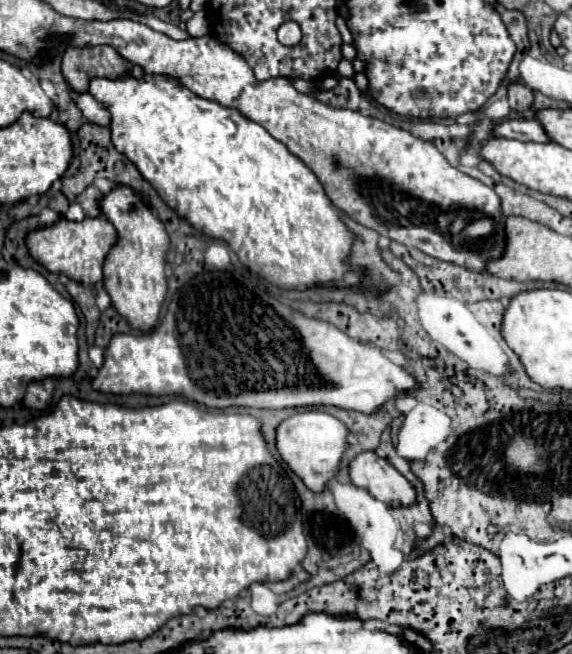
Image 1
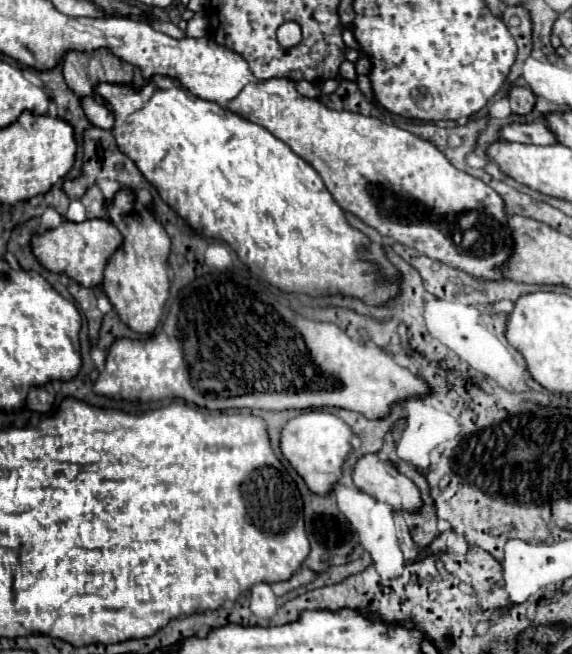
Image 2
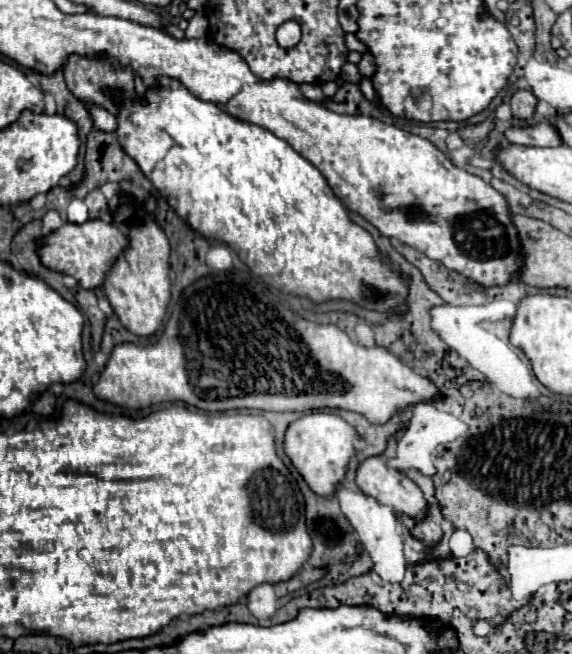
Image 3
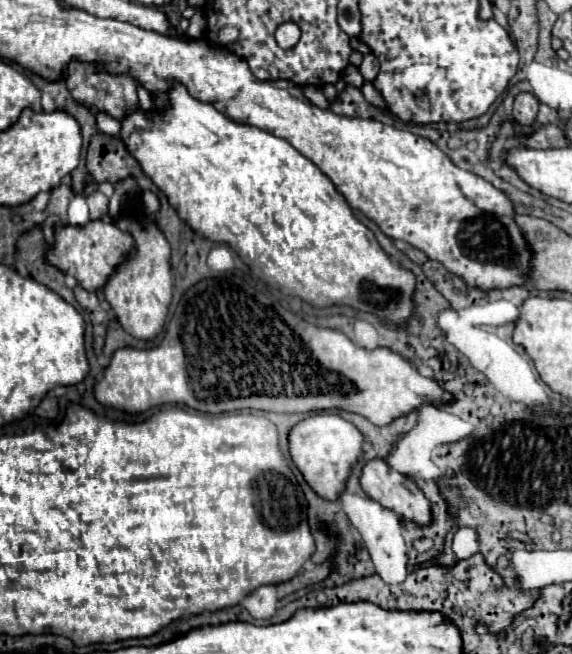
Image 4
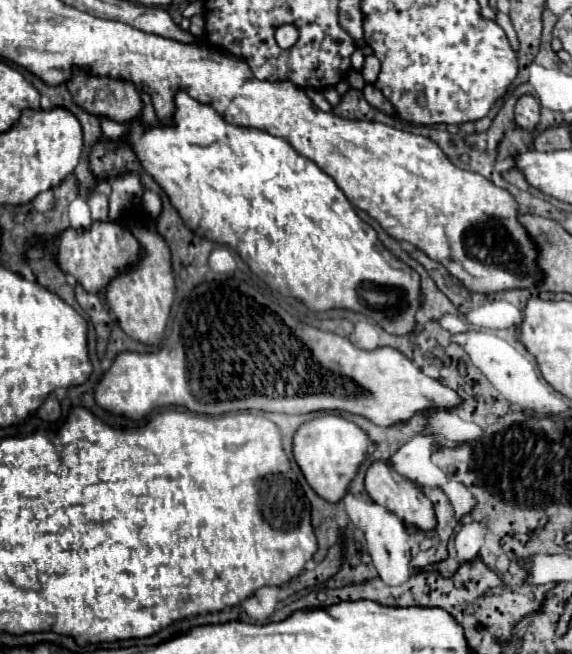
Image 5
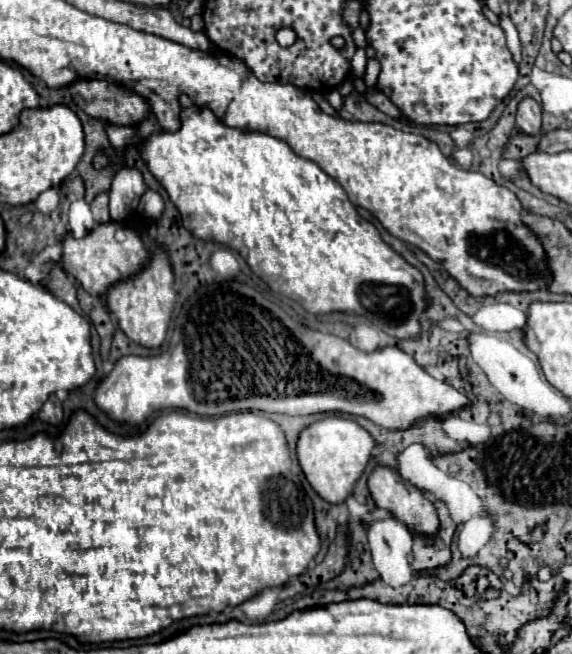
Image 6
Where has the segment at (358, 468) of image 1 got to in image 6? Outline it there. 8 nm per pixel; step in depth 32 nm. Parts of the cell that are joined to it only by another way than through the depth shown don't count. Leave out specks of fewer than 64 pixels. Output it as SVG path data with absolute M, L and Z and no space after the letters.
M376 466L368 478L368 488L374 502L380 508L388 510L394 518L404 522L412 532L424 534L424 536L434 536L438 532L440 520L438 520L434 504L424 496L424 492L416 492L416 488L412 488L412 484L408 484L396 470L386 468L386 466Z

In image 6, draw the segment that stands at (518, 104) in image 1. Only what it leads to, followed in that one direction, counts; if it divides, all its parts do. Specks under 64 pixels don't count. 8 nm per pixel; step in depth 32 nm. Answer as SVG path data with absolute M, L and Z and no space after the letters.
M524 98L518 106L516 112L516 126L528 134L528 136L538 136L540 134L540 126L542 126L542 108L536 100L532 98Z

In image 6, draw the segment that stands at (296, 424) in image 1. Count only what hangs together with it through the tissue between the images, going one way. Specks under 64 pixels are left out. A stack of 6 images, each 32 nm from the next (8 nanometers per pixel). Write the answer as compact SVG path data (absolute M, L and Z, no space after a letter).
M328 416L306 430L302 430L298 438L298 462L306 474L310 486L330 504L340 504L348 496L352 496L354 484L364 474L372 450L376 448L376 440L364 430L360 424L340 416Z

